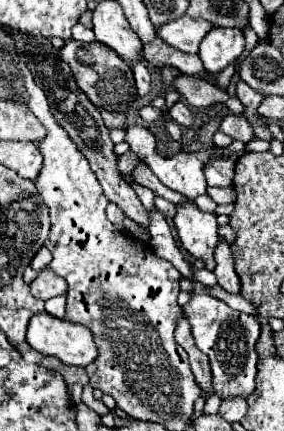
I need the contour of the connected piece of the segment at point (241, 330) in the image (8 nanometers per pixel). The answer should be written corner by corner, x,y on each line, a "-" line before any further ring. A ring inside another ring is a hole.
194,279
194,297
188,305
184,305
184,313
190,319
192,335
196,341
196,347
208,355
210,367
212,367
212,387
220,399
232,399
242,397
248,399
254,391
254,379
256,379
256,341
260,337
260,323
254,315
240,313
230,309
224,301
204,293
204,285

